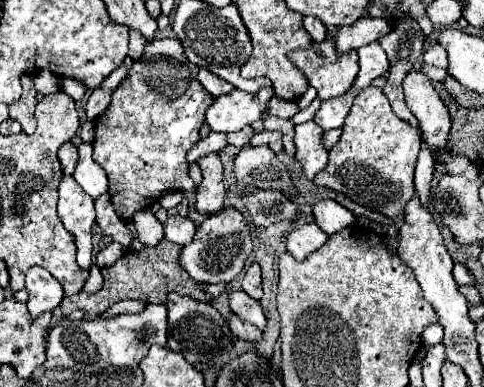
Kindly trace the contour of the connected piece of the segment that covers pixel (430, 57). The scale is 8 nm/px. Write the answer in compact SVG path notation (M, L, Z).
M434 44L434 46L430 46L430 48L424 52L424 62L432 64L432 66L448 68L448 56L446 56L446 50L444 50L444 46L440 46L440 44Z

